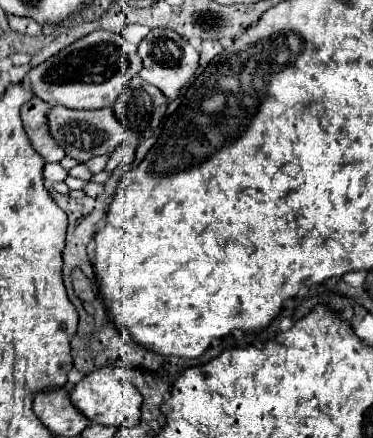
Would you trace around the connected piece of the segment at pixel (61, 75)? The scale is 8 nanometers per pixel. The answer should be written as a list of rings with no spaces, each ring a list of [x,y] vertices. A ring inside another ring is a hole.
[[[96,30],[88,36],[66,46],[58,54],[50,56],[46,62],[34,66],[28,74],[32,90],[38,98],[48,104],[62,104],[66,108],[106,108],[114,106],[122,86],[138,74],[142,60],[136,54],[136,46],[124,40],[120,34]]]

